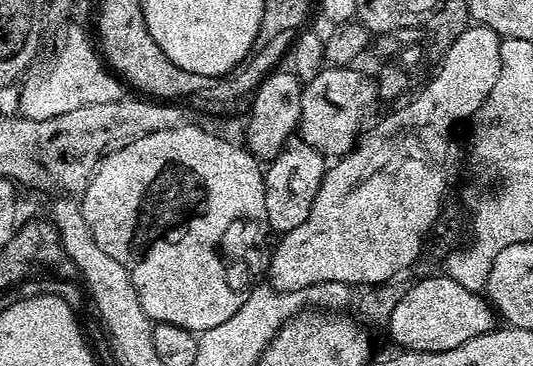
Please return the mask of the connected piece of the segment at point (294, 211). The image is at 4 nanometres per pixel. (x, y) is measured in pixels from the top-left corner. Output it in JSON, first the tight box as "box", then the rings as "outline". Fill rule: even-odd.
{"box":[263,139,328,235],"outline":[[[298,139],[288,141],[287,146],[269,162],[263,174],[263,182],[265,217],[267,228],[272,234],[282,235],[293,231],[293,227],[301,227],[301,223],[309,219],[313,199],[321,187],[328,168],[328,158],[313,147],[309,147],[309,143]]]}

